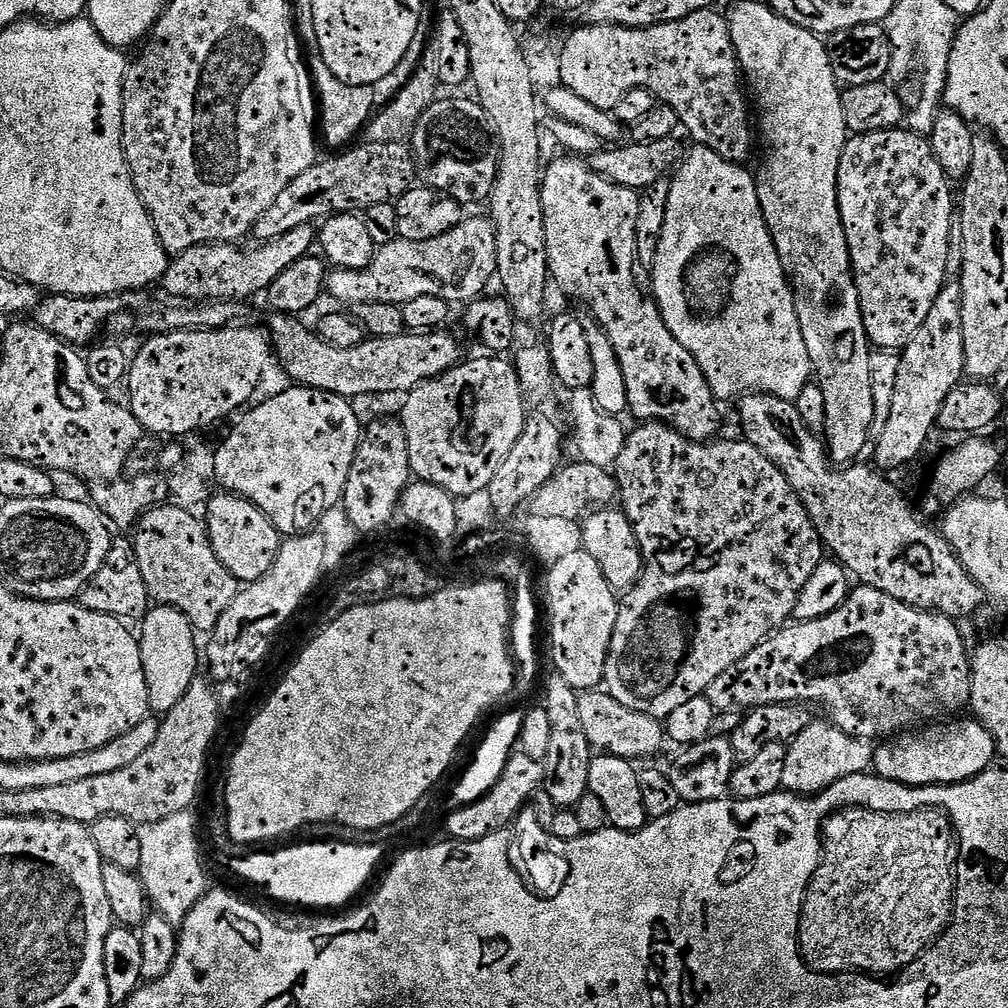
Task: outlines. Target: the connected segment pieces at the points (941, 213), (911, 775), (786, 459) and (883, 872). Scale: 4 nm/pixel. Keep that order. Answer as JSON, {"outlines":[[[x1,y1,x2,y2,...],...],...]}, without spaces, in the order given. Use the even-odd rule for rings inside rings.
{"outlines":[[[885,130,882,132,862,132,853,135,844,148,844,153,838,166,836,175,836,197,840,207,842,226,848,243,848,259,850,261,850,272,854,279,854,291,860,299,860,309,864,319,864,329,869,341,880,348,900,350,900,340,916,328,916,324,926,322,926,314,930,314,930,306,934,306,934,298,946,286,944,280,948,276,948,247,954,244,954,204,952,208,952,188,950,178,942,170,938,158,932,153,932,145,927,139,915,136,912,132,900,132,901,130]],[[952,718,949,719,947,722,932,722,929,723,927,726,921,727,924,728,921,732,912,732,916,730,904,730,901,731,899,734,893,735,891,738,885,739,883,741,884,744,881,748,877,747,874,752,874,772,877,772,878,775,881,776,884,780,893,780,893,785,902,786,898,784,945,784,945,786,951,786,954,784,960,784,964,780,972,780,976,777,977,774,980,772,989,771,990,765,993,763,991,762,992,759,997,759,998,753,996,750,996,739,994,739,990,733,988,733,987,728,984,727,983,723,979,719,973,718,973,720,960,720,964,718]],[[765,392,743,393,738,403,740,424,744,427,743,439,755,446,774,466,778,466,778,470,782,470,794,491,806,493,813,489,819,490,834,468,825,441,804,425,797,405]],[[848,806,841,811,837,811,829,816,822,824,822,855,820,865,816,867,814,882,808,886,808,896,816,896,816,940,822,947,832,952,835,948,840,948,849,940,856,944,852,948,852,957,849,958,849,969,867,969,872,974,884,974,880,972,899,973,901,970,915,965,916,960,928,948,928,943,935,941,938,934,943,933,948,927,952,913,954,911,954,829,949,817,940,812,908,812,885,811,872,808,862,808,863,806]]]}

